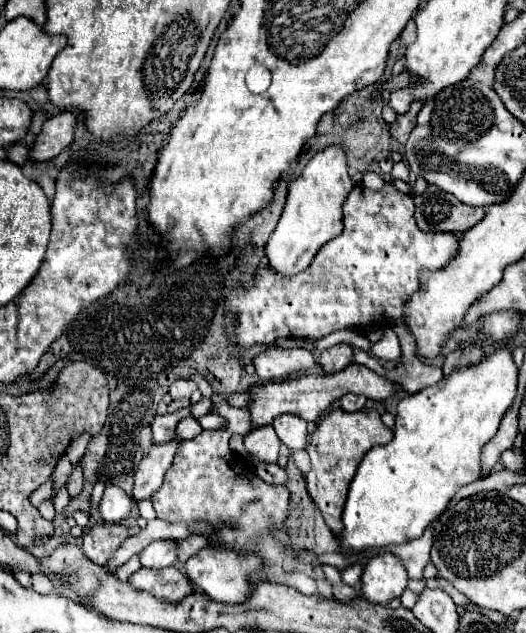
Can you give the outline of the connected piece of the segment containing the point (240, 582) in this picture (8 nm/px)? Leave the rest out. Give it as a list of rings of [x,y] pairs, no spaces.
[[[209,545],[207,549],[201,549],[197,555],[193,555],[187,565],[187,577],[195,583],[195,587],[199,587],[205,595],[209,595],[213,601],[217,603],[241,603],[249,597],[249,591],[253,589],[253,583],[249,583],[249,575],[255,573],[257,569],[261,569],[261,559],[247,555],[247,557],[239,557],[235,551],[217,547],[217,545]]]

